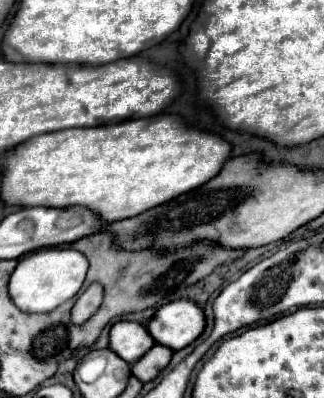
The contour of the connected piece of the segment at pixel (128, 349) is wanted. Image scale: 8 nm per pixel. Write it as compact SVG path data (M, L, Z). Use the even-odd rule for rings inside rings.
M121 320L109 330L109 350L113 350L127 364L135 364L153 344L155 342L147 328L137 322Z

